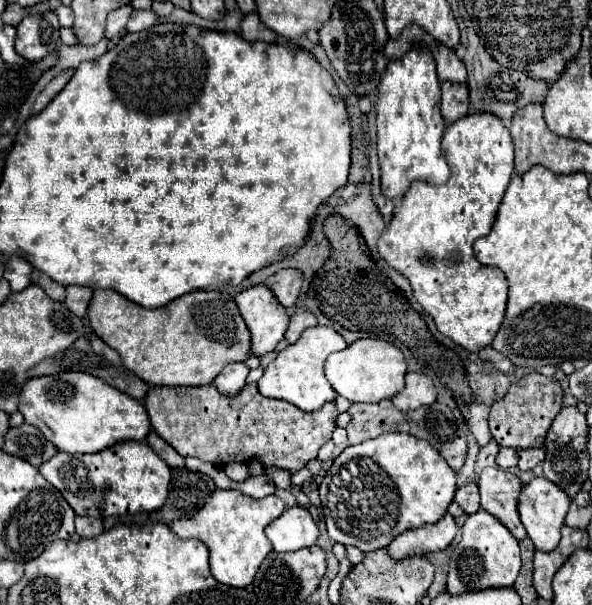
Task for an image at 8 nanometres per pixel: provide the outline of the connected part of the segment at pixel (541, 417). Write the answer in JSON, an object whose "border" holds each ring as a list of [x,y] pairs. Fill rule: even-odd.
{"border":[[[537,373],[521,377],[509,387],[507,395],[501,401],[493,403],[489,415],[491,437],[501,447],[515,447],[515,449],[541,447],[549,425],[553,423],[557,411],[561,411],[561,401],[563,401],[563,391],[555,379],[547,379]]]}

